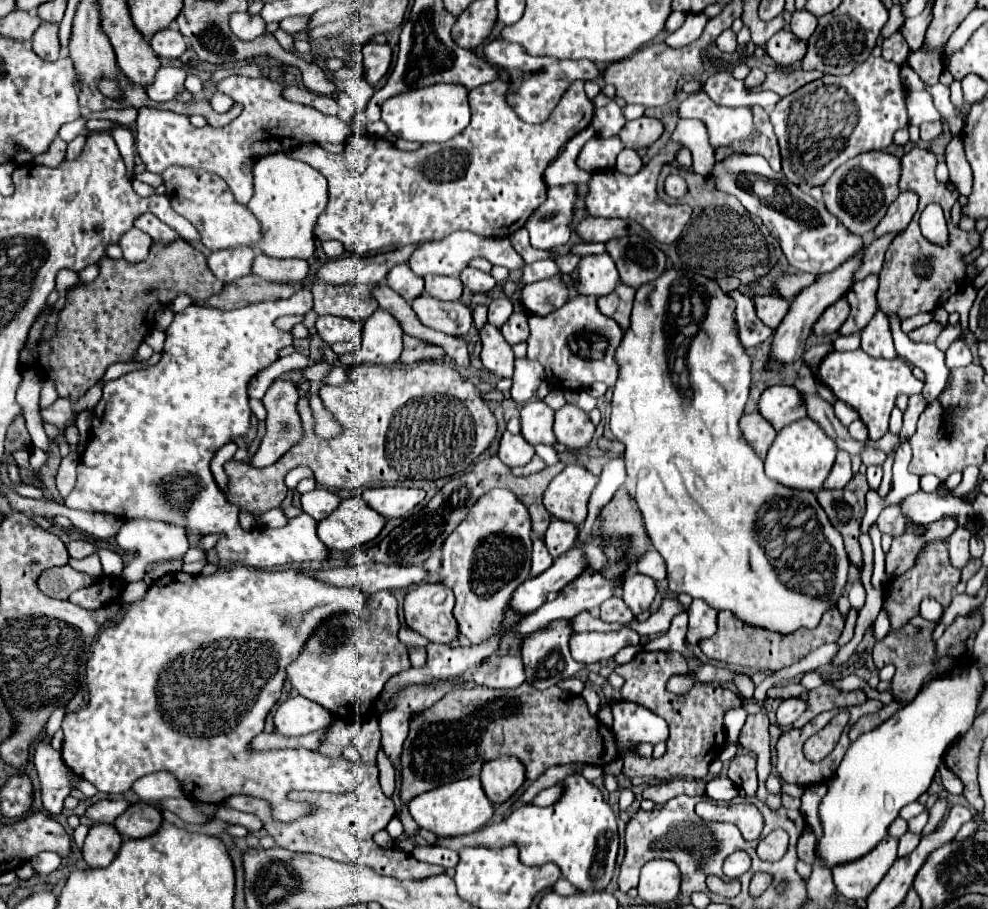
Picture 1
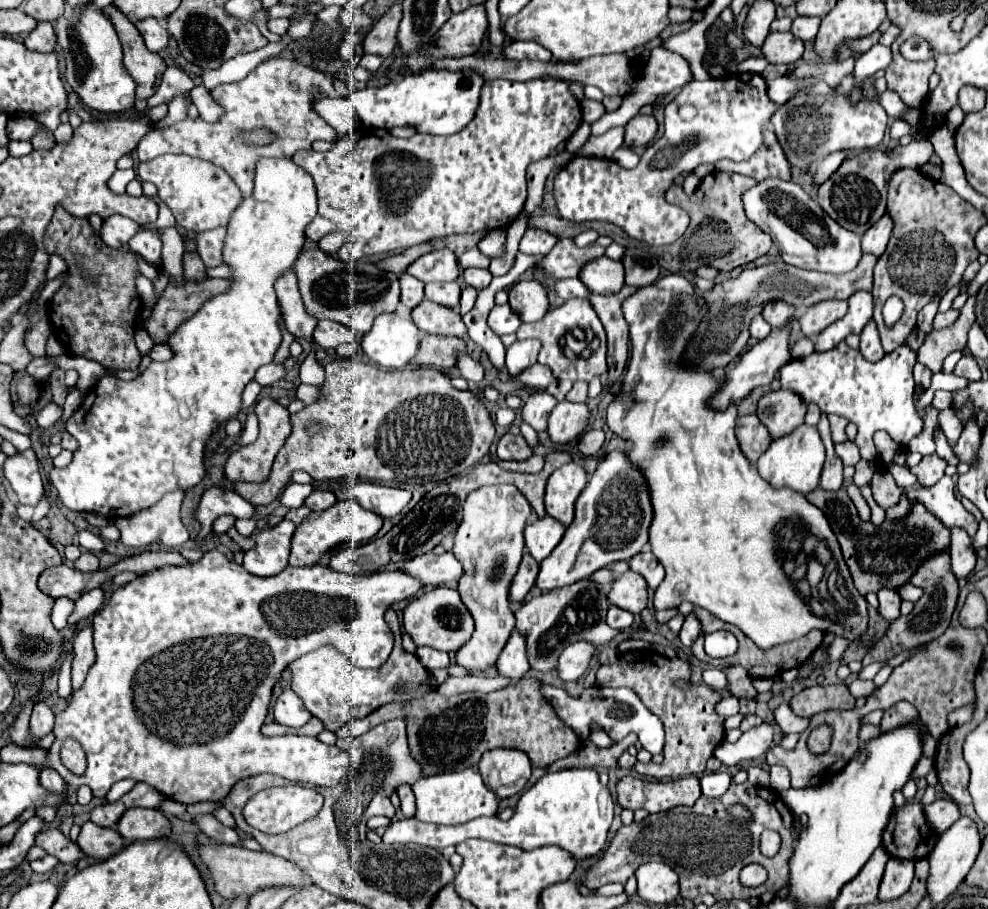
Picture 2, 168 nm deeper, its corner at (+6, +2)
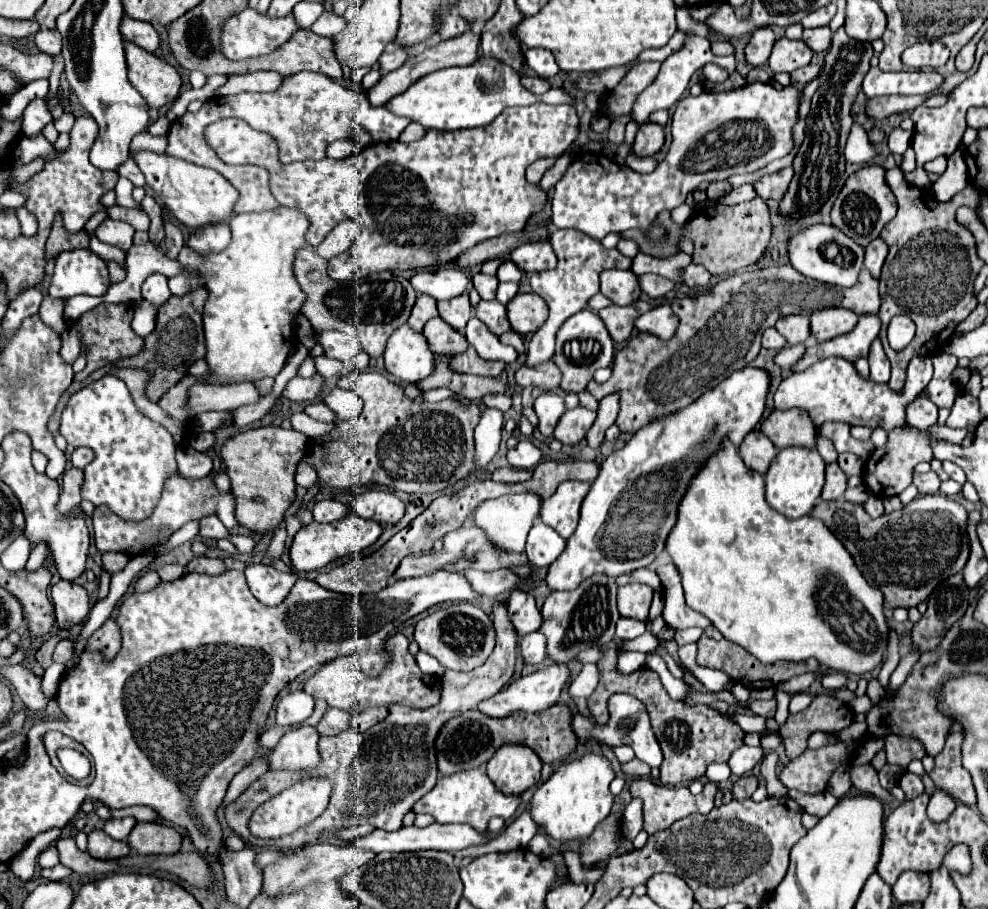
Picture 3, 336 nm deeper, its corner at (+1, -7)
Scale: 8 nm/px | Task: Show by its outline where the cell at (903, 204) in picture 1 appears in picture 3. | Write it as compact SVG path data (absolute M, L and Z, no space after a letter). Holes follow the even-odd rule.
M881 238L873 240L873 242L865 248L865 268L867 268L875 278L879 278L879 274L881 274L881 266L883 266L883 262L885 262L885 256L887 256L887 244L885 244Z

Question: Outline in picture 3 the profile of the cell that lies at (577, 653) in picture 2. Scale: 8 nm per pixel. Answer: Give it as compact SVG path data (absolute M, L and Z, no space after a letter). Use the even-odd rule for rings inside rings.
M553 664L553 666L541 668L541 670L525 676L525 678L519 678L519 680L511 682L501 692L497 692L497 696L493 696L489 700L483 700L477 708L489 718L505 718L505 716L509 716L513 712L519 712L519 710L523 710L523 712L543 712L557 702L561 688L567 684L567 678L569 678L567 666L565 664Z

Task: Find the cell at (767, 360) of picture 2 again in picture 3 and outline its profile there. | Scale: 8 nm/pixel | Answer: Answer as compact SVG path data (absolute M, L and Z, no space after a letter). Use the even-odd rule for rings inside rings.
M751 366L743 368L739 372L733 372L733 376L729 376L721 384L717 384L717 388L705 392L705 396L697 398L693 404L689 404L689 408L683 408L673 416L663 416L661 420L651 420L651 424L647 424L647 428L637 430L637 434L633 434L621 450L613 450L603 460L601 472L583 500L581 520L575 534L567 540L565 550L549 566L545 580L547 586L551 590L573 590L593 574L605 572L607 576L617 578L637 568L651 566L655 558L665 550L665 540L677 522L677 508L693 476L703 468L709 456L721 450L725 438L739 446L743 438L757 426L765 410L767 390L769 374L765 370Z

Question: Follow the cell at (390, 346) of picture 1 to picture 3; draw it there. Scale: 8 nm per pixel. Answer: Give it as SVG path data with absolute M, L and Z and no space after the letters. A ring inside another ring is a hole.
M405 324L387 340L385 368L403 382L417 384L433 372L435 354L429 350L425 336Z

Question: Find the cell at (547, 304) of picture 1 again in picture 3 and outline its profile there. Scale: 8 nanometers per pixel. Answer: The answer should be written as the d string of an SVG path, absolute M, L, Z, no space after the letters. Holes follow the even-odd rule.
M535 292L531 294L517 294L507 304L507 316L511 328L519 334L535 332L547 320L547 304Z

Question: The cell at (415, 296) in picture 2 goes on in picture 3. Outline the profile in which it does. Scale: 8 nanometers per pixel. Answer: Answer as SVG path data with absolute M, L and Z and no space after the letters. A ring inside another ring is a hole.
M419 294L415 306L413 306L413 312L411 312L411 318L409 318L409 326L415 330L415 332L423 332L423 326L425 322L429 322L431 318L437 316L437 302L431 298L431 296L425 296L425 294Z

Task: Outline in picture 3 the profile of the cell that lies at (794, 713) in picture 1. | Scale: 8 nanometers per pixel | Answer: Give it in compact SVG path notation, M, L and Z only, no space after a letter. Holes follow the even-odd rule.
M741 746L737 748L731 758L729 758L729 768L735 776L745 776L749 774L755 764L759 764L763 758L763 748L753 748L753 746Z

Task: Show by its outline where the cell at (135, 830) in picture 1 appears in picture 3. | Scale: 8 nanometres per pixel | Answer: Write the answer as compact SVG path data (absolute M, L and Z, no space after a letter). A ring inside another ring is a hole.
M139 822L129 834L127 844L139 854L175 854L181 848L181 834L165 824Z

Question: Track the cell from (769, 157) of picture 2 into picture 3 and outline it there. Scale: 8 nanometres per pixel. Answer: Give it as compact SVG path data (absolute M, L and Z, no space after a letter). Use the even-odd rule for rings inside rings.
M787 166L771 176L765 176L761 182L755 184L755 190L763 200L781 200L783 194L787 192L791 178L793 178L793 168Z

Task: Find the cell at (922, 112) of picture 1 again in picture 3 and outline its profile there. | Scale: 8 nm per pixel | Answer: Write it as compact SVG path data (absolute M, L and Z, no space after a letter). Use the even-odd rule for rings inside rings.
M957 150L953 156L949 156L949 166L943 176L931 186L933 196L939 202L949 202L957 192L961 192L963 186L967 186L969 176L967 176L967 166L963 160L963 152Z

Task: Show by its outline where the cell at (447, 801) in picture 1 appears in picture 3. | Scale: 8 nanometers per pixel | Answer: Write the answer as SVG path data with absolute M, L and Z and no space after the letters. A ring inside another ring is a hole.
M469 770L469 772L457 772L453 776L441 776L435 784L435 788L431 792L427 792L425 798L417 800L417 804L413 806L415 814L431 814L439 824L451 824L451 822L459 822L459 824L469 824L473 828L477 828L477 832L485 832L487 830L487 822L493 816L501 816L501 818L511 818L515 814L515 810L521 804L521 796L507 796L503 792L499 792L489 776L485 774L485 770Z

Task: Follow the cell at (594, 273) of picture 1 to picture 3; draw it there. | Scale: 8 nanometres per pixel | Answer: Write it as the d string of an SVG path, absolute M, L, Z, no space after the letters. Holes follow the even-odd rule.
M605 270L601 272L601 292L609 296L613 304L633 304L641 296L639 276L631 270Z

